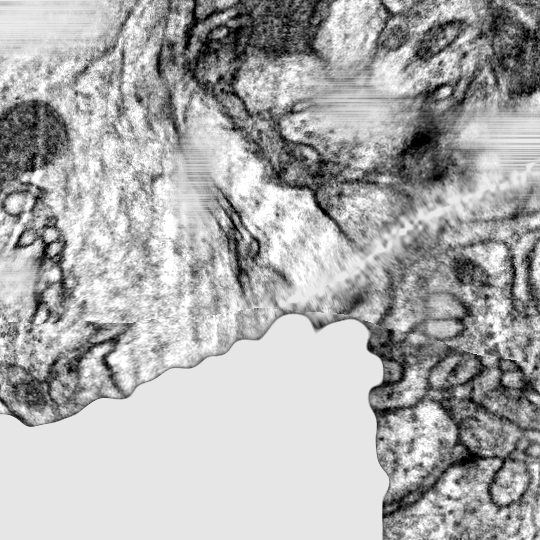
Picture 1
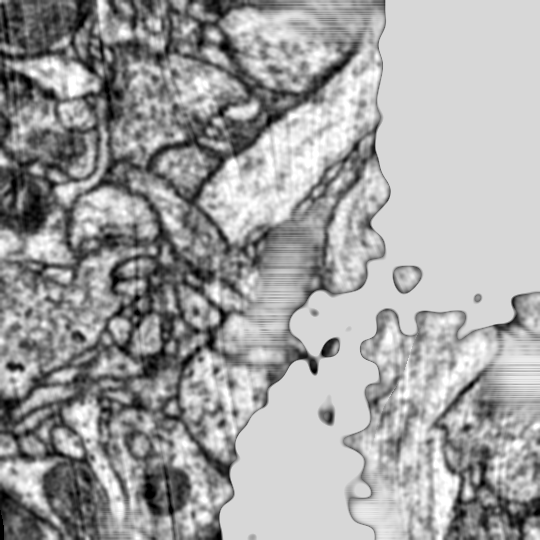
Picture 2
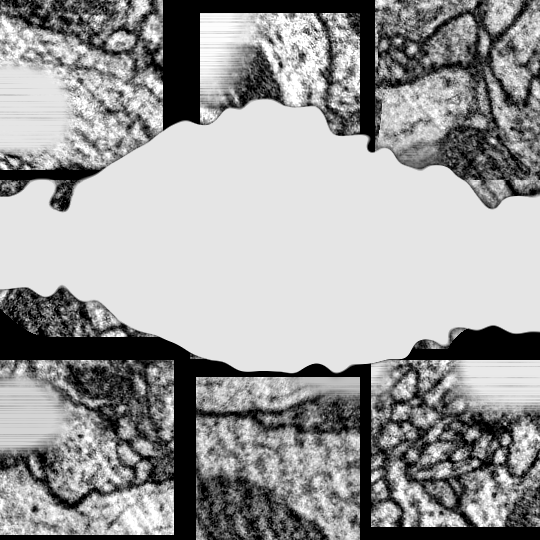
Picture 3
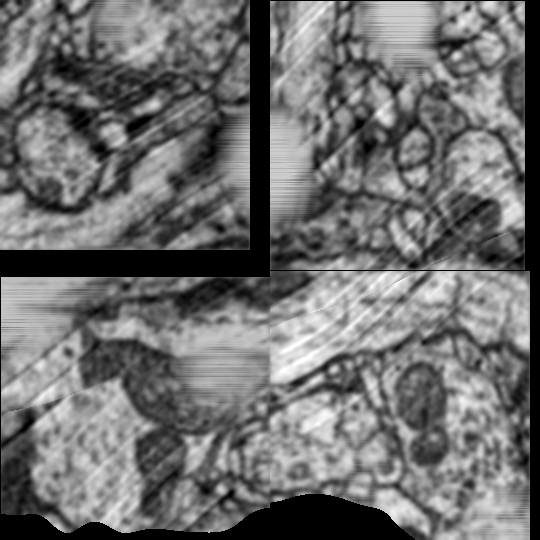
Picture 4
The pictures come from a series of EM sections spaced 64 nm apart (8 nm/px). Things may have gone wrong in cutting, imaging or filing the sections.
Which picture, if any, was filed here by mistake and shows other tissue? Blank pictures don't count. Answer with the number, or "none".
none

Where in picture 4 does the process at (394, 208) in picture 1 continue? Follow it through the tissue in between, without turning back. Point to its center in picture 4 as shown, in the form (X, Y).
(243, 74)

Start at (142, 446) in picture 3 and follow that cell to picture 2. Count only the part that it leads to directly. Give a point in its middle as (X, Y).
(245, 111)

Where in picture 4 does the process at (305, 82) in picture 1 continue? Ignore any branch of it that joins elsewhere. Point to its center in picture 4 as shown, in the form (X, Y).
(58, 163)

